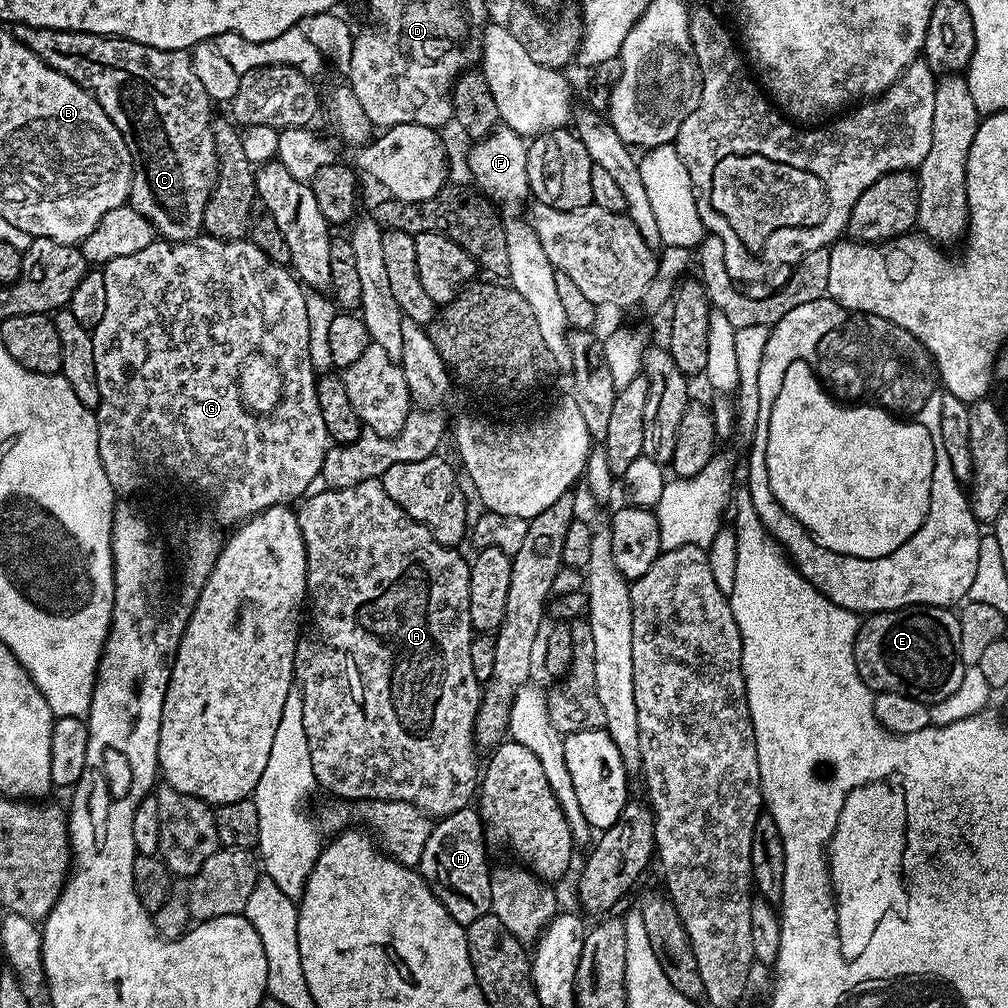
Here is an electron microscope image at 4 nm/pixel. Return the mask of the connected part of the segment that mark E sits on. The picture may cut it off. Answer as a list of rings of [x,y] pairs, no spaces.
[[[917,606],[871,613],[861,623],[854,642],[854,662],[858,666],[858,674],[862,682],[866,682],[866,686],[872,689],[873,693],[902,694],[921,700],[926,705],[950,697],[950,694],[961,685],[966,667],[960,657],[960,617],[952,611],[951,607]]]

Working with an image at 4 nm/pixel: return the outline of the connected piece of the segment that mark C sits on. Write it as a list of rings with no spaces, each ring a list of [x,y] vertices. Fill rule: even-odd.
[[[29,24],[15,25],[14,34],[18,38],[18,42],[22,42],[27,48],[34,50],[34,54],[38,54],[38,58],[45,60],[54,70],[66,74],[74,82],[81,84],[83,88],[89,89],[92,95],[96,97],[96,101],[102,106],[102,110],[106,110],[110,122],[114,122],[114,126],[118,126],[120,133],[128,140],[128,147],[132,150],[134,161],[132,166],[132,189],[128,195],[130,206],[134,210],[138,210],[138,214],[142,214],[142,218],[146,218],[152,223],[152,228],[156,231],[157,237],[169,242],[179,242],[181,240],[194,240],[197,236],[201,235],[204,227],[206,202],[210,198],[212,187],[216,184],[220,159],[216,153],[216,135],[212,132],[212,125],[214,123],[212,108],[214,108],[214,102],[206,94],[206,89],[203,88],[198,74],[194,74],[191,51],[158,50],[154,46],[146,46],[133,40],[121,40],[118,36],[99,36],[89,32],[55,32],[52,28],[39,28]]]

